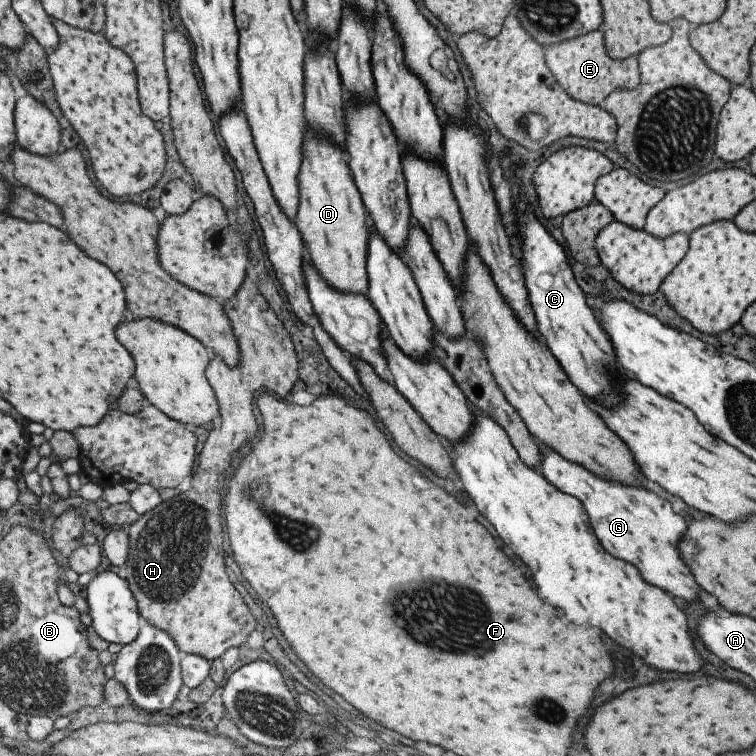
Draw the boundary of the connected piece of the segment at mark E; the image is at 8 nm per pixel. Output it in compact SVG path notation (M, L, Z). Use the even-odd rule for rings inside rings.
M600 29L590 33L566 40L565 42L554 44L544 48L544 61L547 68L551 71L557 84L565 91L567 96L573 100L588 104L601 105L602 100L615 89L629 90L639 84L638 62L635 58L618 61L607 56L604 47L604 38Z

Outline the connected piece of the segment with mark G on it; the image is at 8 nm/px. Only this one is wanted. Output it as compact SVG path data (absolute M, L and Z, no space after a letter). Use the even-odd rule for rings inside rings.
M540 445L540 453L542 458L538 472L541 470L542 477L559 492L571 494L581 500L589 516L591 528L605 552L633 564L647 584L663 588L675 598L691 602L699 596L699 588L693 582L689 568L681 564L677 552L677 542L685 534L685 520L673 514L669 502L647 490L607 482L581 465L561 458L555 451L543 445Z

